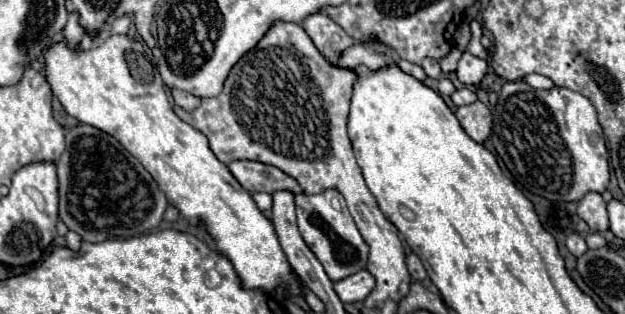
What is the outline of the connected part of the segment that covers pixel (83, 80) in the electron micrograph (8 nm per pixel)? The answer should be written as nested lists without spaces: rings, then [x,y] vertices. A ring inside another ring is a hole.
[[[111,35],[95,49],[71,49],[67,39],[61,39],[49,45],[43,57],[45,79],[63,109],[81,123],[113,135],[153,175],[159,189],[191,223],[201,219],[221,255],[233,263],[243,287],[273,293],[281,283],[285,293],[301,293],[271,221],[213,155],[207,137],[175,115],[159,69],[147,59],[141,41]]]

